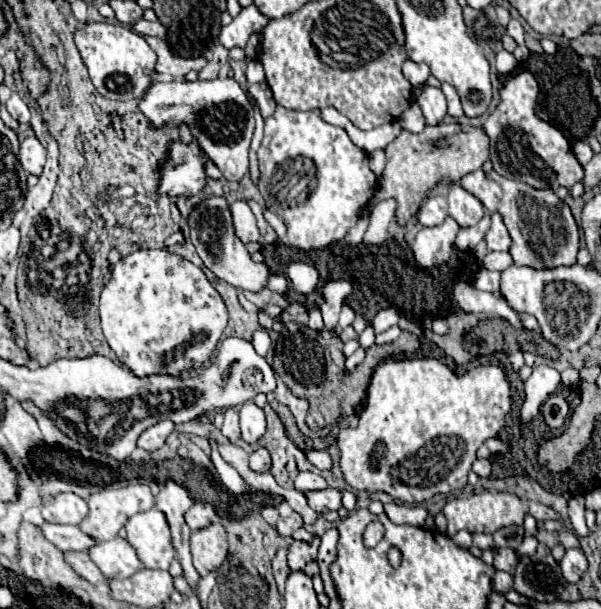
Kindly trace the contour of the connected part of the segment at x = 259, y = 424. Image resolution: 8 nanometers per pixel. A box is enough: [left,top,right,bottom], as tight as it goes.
[241,401,265,443]

